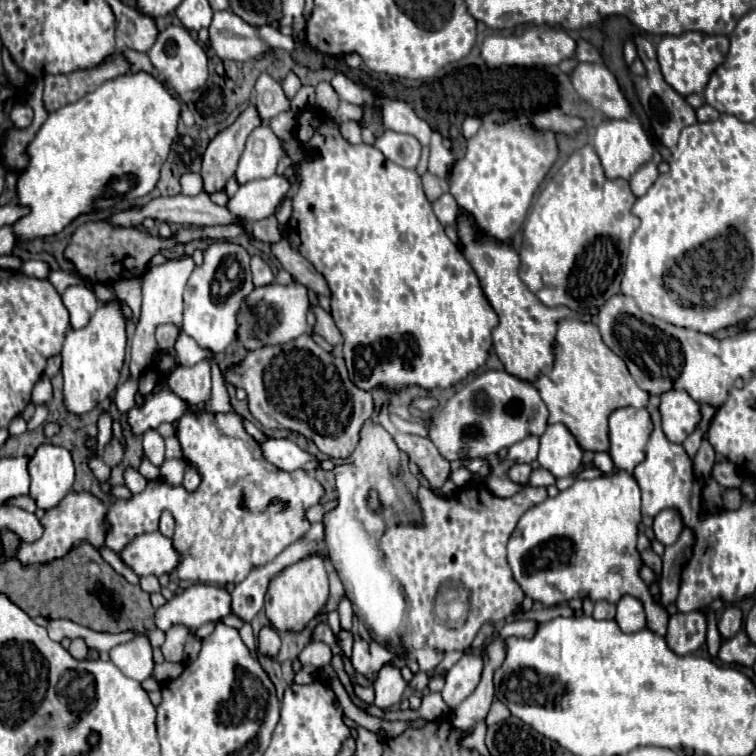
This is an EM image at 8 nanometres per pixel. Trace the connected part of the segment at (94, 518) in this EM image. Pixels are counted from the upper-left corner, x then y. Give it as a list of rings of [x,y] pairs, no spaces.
[[[70,491],[56,507],[52,507],[44,513],[40,523],[44,529],[42,537],[36,539],[34,543],[20,541],[20,545],[14,553],[14,559],[22,567],[44,565],[44,563],[50,563],[52,559],[60,559],[60,557],[68,555],[82,541],[90,543],[94,549],[100,549],[100,547],[104,547],[104,541],[106,541],[106,535],[110,529],[110,525],[106,521],[106,505],[98,497],[94,497],[92,493],[86,493],[86,491],[82,491],[82,493]]]

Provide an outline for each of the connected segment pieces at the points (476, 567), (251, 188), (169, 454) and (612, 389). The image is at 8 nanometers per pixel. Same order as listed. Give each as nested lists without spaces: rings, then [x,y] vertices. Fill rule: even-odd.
[[[472,481],[460,487],[452,497],[436,497],[426,487],[420,487],[418,501],[424,511],[424,527],[396,525],[380,539],[386,563],[404,587],[410,627],[408,637],[414,645],[428,643],[440,651],[464,651],[472,645],[472,639],[484,623],[512,615],[524,599],[524,591],[520,591],[520,585],[512,579],[506,561],[506,543],[520,515],[546,497],[546,487],[526,487],[508,499],[500,499],[492,495],[484,483]],[[448,579],[462,581],[470,591],[470,615],[460,629],[450,629],[432,619],[434,597],[438,587]]]
[[[282,175],[248,181],[238,187],[234,197],[228,199],[226,207],[246,223],[256,223],[274,215],[278,203],[282,201],[288,189],[290,183]]]
[[[168,437],[166,439],[166,459],[182,459],[180,443],[178,443],[176,437]]]
[[[572,319],[560,321],[554,355],[556,381],[550,377],[542,377],[534,383],[544,403],[548,405],[548,423],[564,423],[584,451],[608,451],[610,413],[620,407],[648,407],[650,395],[636,385],[632,375],[628,373],[626,363],[606,347],[594,323],[582,323]]]

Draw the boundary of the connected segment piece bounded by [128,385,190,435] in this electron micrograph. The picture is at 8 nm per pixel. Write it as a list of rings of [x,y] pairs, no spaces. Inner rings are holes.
[[[164,385],[146,401],[142,409],[132,407],[128,411],[128,423],[134,435],[142,435],[148,429],[156,429],[160,423],[176,423],[188,411],[190,403]]]

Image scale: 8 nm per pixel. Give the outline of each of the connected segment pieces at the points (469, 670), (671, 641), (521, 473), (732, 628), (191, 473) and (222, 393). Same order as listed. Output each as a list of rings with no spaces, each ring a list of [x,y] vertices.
[[[462,655],[462,659],[448,671],[444,685],[444,701],[450,709],[460,705],[476,689],[482,675],[484,659],[474,655]]]
[[[702,611],[676,613],[670,617],[666,643],[676,655],[698,651],[706,641],[706,617]]]
[[[516,465],[516,467],[512,467],[512,469],[508,471],[508,477],[510,477],[514,483],[528,485],[530,473],[532,473],[532,467],[530,467],[530,465]]]
[[[738,605],[726,607],[720,621],[718,621],[718,629],[720,629],[722,639],[736,635],[736,631],[740,631],[740,627],[742,627],[742,609]]]
[[[192,465],[186,467],[186,475],[184,475],[184,483],[182,485],[184,485],[186,491],[196,491],[198,489],[200,477],[198,477],[198,473],[196,473],[196,469]]]
[[[212,363],[212,397],[210,397],[210,411],[214,413],[228,413],[232,411],[230,407],[230,399],[226,393],[226,387],[222,383],[222,375],[216,363]]]

